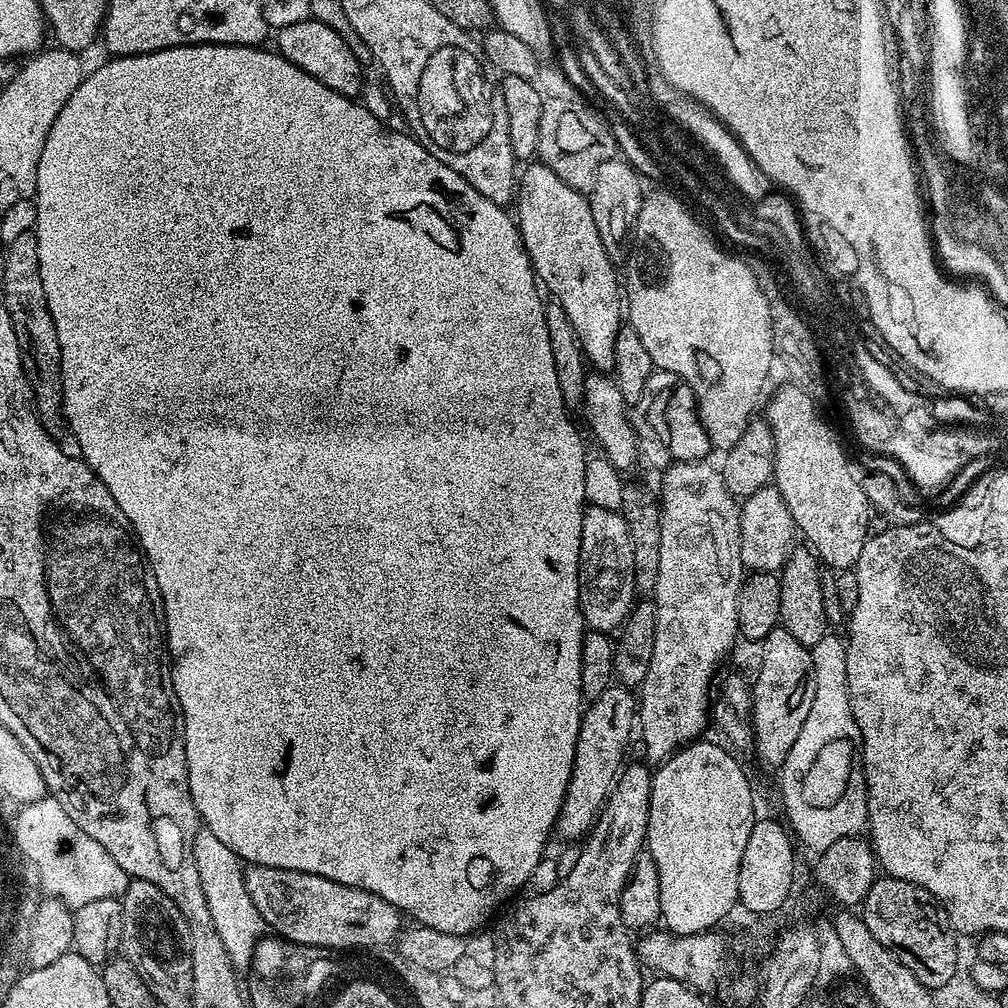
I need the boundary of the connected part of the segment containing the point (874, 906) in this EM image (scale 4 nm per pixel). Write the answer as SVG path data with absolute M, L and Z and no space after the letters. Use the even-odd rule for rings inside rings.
M887 874L881 875L870 886L862 905L862 918L886 946L922 982L933 990L946 984L954 975L957 961L958 933L948 922L939 904L922 886L902 882ZM864 911L864 912L863 912Z

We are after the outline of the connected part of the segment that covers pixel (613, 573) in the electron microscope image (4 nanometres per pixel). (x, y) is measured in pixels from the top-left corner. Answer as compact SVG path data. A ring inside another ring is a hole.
M585 507L578 562L578 586L580 612L584 615L585 625L594 632L615 633L632 611L638 596L634 586L634 550L628 527L619 511Z

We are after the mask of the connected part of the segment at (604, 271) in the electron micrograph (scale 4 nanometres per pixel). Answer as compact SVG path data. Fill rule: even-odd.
M532 162L519 173L518 195L514 200L514 219L520 230L524 249L532 263L536 279L545 289L552 291L551 299L566 310L570 326L574 326L580 350L589 365L597 373L608 374L613 371L614 344L622 327L622 288L618 283L618 272L612 269L613 257L602 246L598 238L598 226L594 226L594 214L590 214L588 197L583 192L574 190L562 182L552 170L539 162Z

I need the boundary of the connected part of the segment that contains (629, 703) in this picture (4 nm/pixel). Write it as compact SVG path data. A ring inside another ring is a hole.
M623 686L607 688L598 698L583 709L578 730L578 746L574 754L574 766L570 782L566 786L566 798L556 819L555 835L564 840L587 837L596 823L600 809L608 798L621 768L625 767L624 751L628 739L634 736L634 721L638 716L638 700L629 689Z

